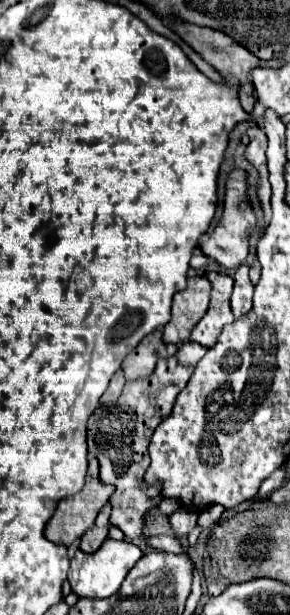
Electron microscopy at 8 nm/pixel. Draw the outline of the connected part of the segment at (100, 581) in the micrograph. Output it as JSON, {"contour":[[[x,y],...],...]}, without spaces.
{"contour":[[[111,527],[109,539],[95,553],[77,551],[75,557],[71,559],[67,581],[71,585],[71,591],[77,597],[95,597],[95,599],[111,597],[113,593],[119,591],[119,587],[121,587],[123,579],[127,577],[127,573],[131,571],[131,567],[143,557],[143,553],[137,545],[127,543],[127,541],[113,541],[113,539],[125,539],[125,535],[117,527]]]}

